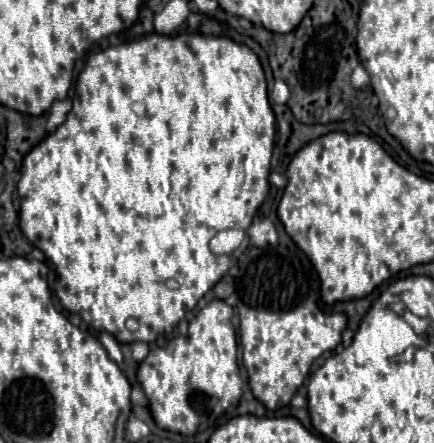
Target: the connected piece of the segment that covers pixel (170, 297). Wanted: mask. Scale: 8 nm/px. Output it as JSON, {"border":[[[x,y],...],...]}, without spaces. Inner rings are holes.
{"border":[[[180,33],[174,37],[168,35],[146,35],[138,41],[110,47],[102,53],[96,53],[88,59],[86,69],[80,73],[78,97],[74,99],[74,109],[68,113],[66,121],[44,141],[40,141],[26,157],[22,167],[22,177],[18,181],[20,195],[20,229],[26,239],[54,263],[58,279],[54,291],[60,303],[70,311],[80,315],[80,319],[96,329],[98,333],[110,333],[120,343],[156,343],[156,339],[166,333],[170,335],[180,321],[186,319],[186,309],[192,311],[198,301],[214,289],[214,285],[228,273],[230,265],[238,255],[248,247],[248,239],[240,249],[230,257],[214,257],[208,249],[208,241],[222,229],[248,229],[264,203],[270,183],[270,159],[274,147],[274,113],[268,103],[266,77],[262,65],[254,51],[246,45],[238,45],[232,39],[224,37],[204,37],[200,33]],[[128,319],[140,323],[138,331],[124,329]]]}

